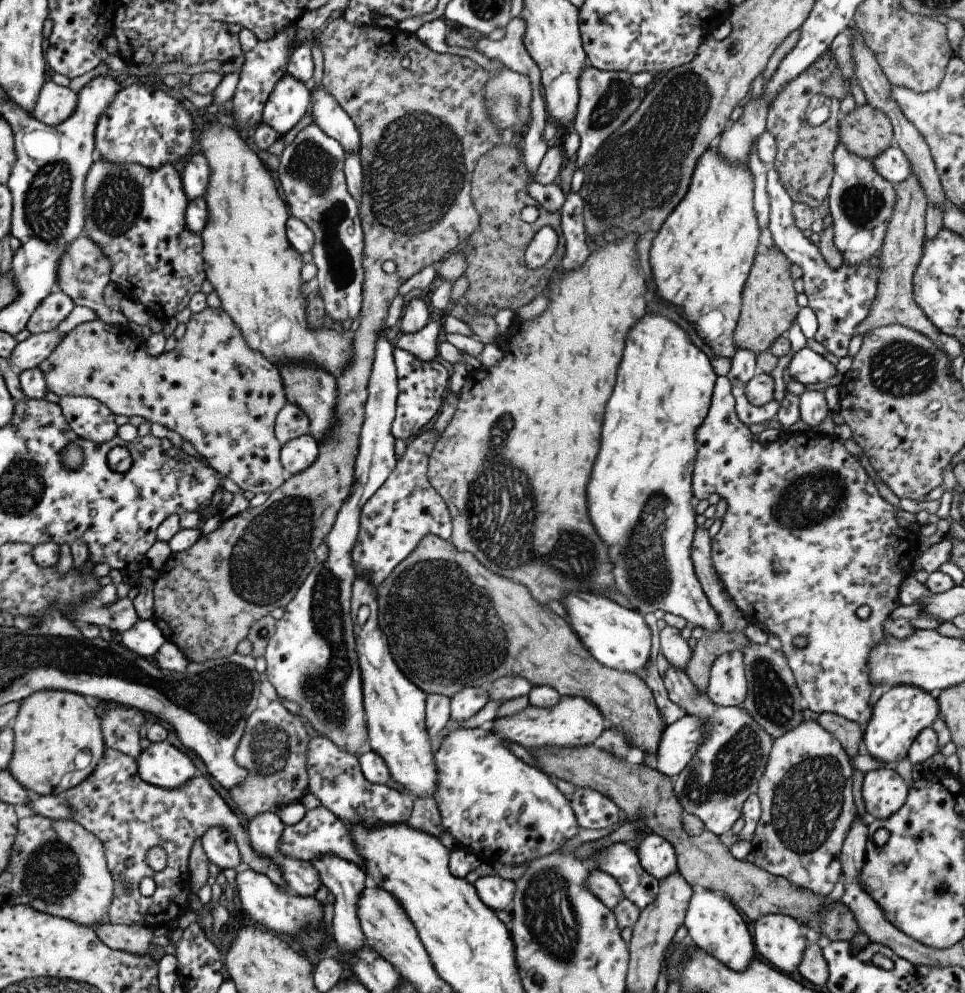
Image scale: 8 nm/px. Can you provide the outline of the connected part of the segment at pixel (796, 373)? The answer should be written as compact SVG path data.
M809 347L802 348L792 356L791 365L786 369L787 380L796 380L800 384L818 384L836 375L836 366L817 354Z

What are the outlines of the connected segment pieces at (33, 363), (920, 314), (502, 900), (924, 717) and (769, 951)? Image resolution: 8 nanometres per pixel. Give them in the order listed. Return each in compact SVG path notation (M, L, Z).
M58 328L41 334L30 334L24 342L17 344L8 362L16 366L20 372L37 368L56 350L62 340L63 337L58 332Z
M914 172L895 186L898 200L896 208L892 212L892 220L888 224L888 234L884 238L884 246L880 252L880 276L878 276L877 294L872 302L866 320L856 326L854 335L871 332L876 328L883 328L889 325L900 325L910 328L920 334L924 334L934 346L946 354L940 340L940 330L928 320L924 310L916 304L914 299L914 274L920 264L920 258L924 252L925 244L925 217L928 202L924 196L924 190L916 178Z
M489 875L478 878L473 886L476 888L480 900L491 910L506 911L513 904L516 892L515 881Z
M896 684L886 694L882 694L873 706L872 718L863 733L864 746L868 755L882 764L896 764L907 758L910 746L924 728L932 727L935 719L941 715L938 700L930 692L918 686Z
M766 914L755 921L754 945L768 965L792 976L802 962L809 940L801 933L801 923L784 914Z

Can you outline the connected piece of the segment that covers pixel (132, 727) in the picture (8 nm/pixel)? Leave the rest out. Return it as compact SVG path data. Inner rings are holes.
M104 705L98 706L97 716L101 718L105 746L137 760L143 752L139 734L144 725L142 712L123 705Z

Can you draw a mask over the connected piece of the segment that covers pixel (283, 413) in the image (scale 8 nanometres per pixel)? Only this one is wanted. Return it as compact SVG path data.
M290 402L280 410L275 421L276 438L282 445L294 438L309 434L310 428L312 428L310 418L302 412L300 406Z

